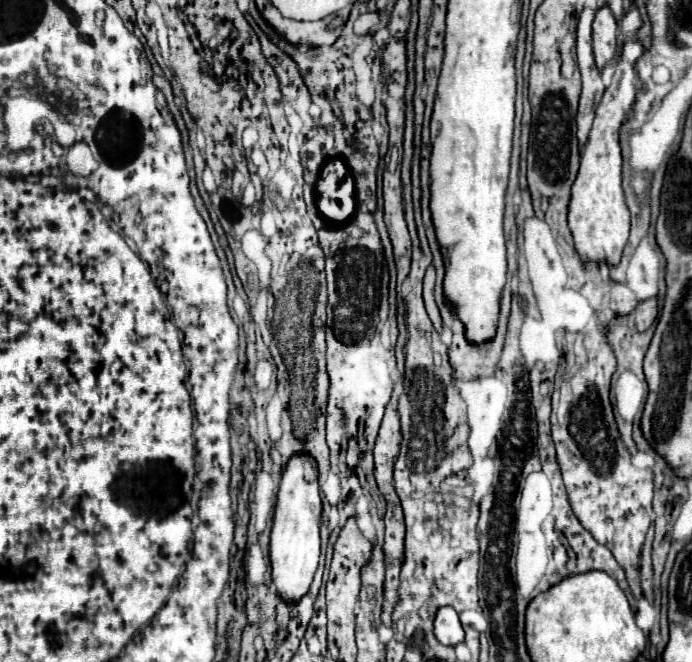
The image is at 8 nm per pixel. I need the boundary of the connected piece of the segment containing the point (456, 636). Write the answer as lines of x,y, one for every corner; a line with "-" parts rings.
445,606
445,608
437,610
437,614
435,614
435,636
445,646
455,646
455,644
463,642
465,632
461,628
459,614
453,608

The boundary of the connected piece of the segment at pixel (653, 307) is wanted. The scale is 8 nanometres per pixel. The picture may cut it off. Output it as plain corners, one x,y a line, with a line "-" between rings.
649,298
649,300
643,300
637,304
637,308
633,310
633,322
635,322
635,328
639,332
647,330
655,318
659,314
659,306
657,306
657,298

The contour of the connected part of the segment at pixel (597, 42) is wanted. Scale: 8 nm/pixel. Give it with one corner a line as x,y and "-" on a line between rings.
609,6
597,8
593,20
593,54
599,68
603,68
603,64
609,58
613,58
617,52
615,30
617,30
617,20
609,10

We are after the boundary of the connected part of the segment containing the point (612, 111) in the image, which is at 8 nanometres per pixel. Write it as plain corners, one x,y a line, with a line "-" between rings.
635,8
623,20
623,28
629,34
621,62
617,64
611,86
607,88
601,104
595,110
595,122
589,134
589,140
581,154
579,174
571,188
569,200
569,230
575,240
575,250
581,262
607,262
609,266
617,266
621,252
629,238
629,208
625,204
623,188
621,188
621,148
619,148
619,126
627,112
633,108
635,92
637,92
637,74
635,62
643,54
643,44
637,40
635,32
641,26
641,16

